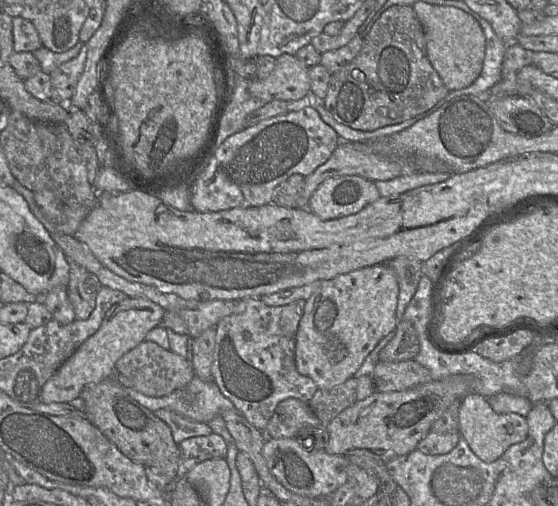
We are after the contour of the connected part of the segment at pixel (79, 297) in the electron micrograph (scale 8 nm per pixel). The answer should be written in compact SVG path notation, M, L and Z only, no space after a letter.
M69 263L68 297L74 310L75 319L87 319L96 304L101 288L98 278L76 263Z

